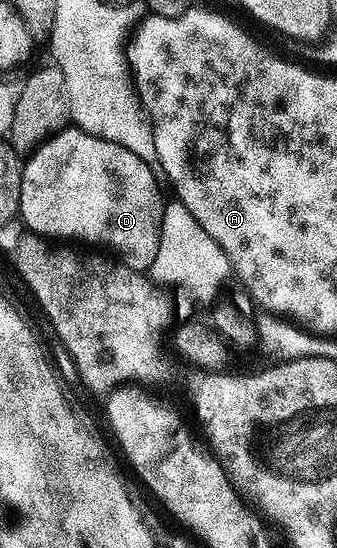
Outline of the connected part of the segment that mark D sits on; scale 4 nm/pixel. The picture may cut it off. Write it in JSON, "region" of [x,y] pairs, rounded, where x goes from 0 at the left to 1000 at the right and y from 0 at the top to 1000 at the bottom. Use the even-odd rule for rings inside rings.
{"region":[[[217,228],[86,277],[80,297],[62,299],[65,336],[53,391],[80,423],[134,432],[148,440],[234,436],[243,443],[294,443],[353,458],[377,487],[442,491],[463,476],[463,454],[475,454],[481,380],[487,361],[469,343],[460,312],[404,279],[341,261],[309,257]]]}

